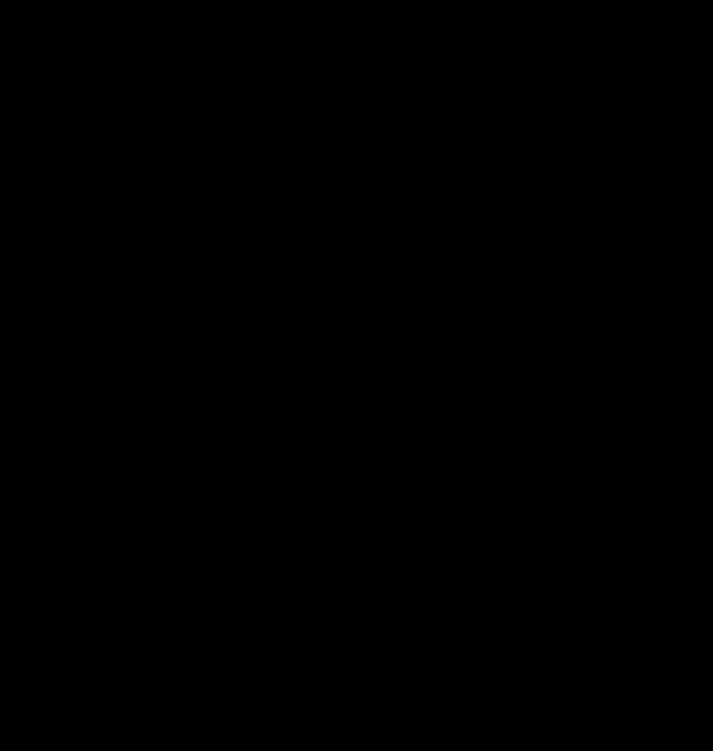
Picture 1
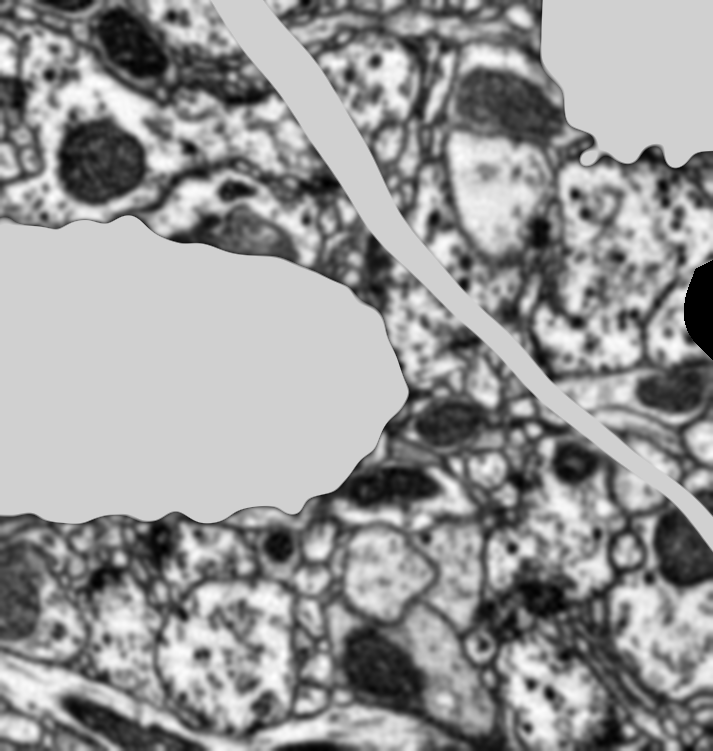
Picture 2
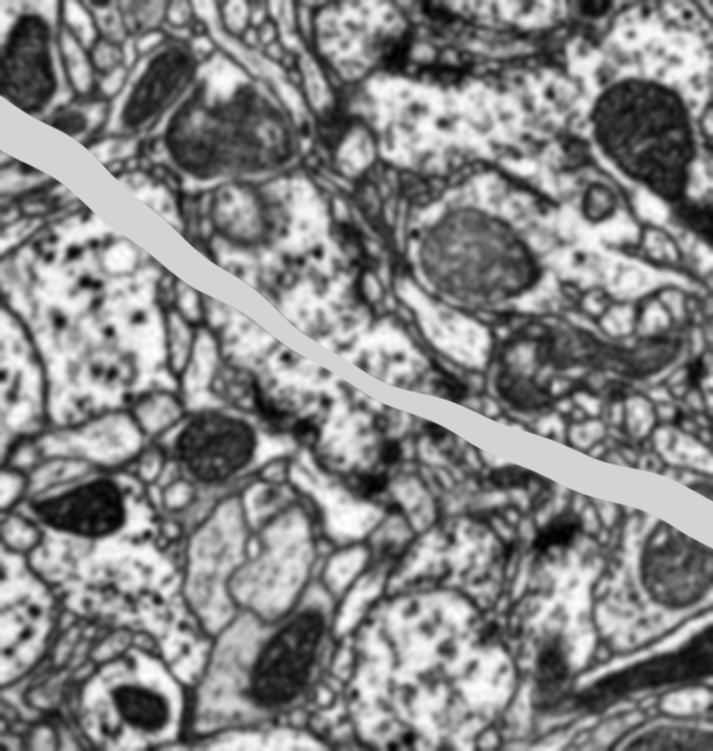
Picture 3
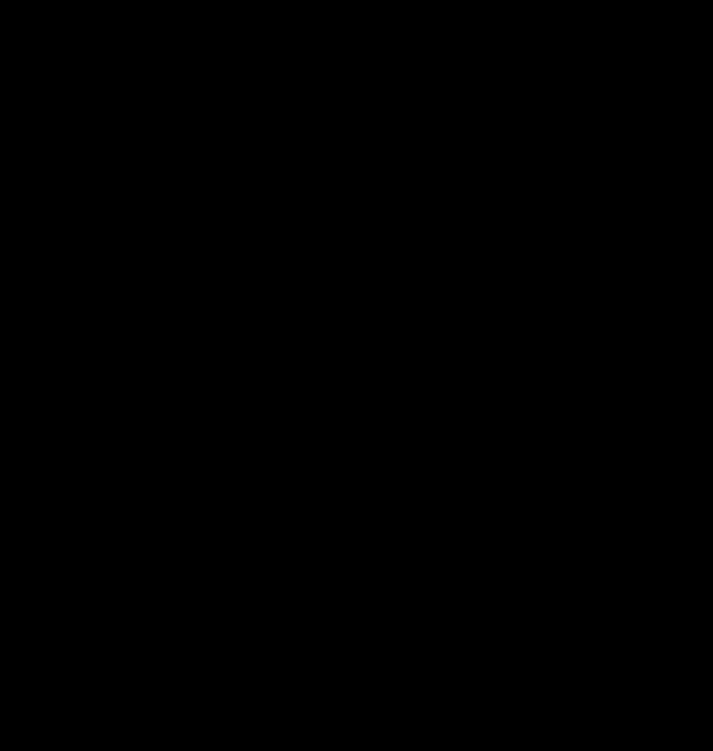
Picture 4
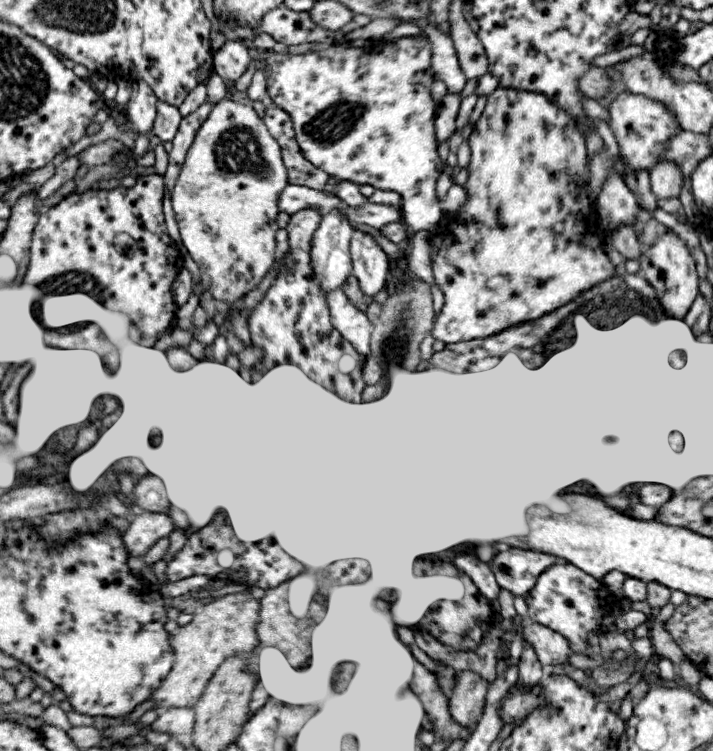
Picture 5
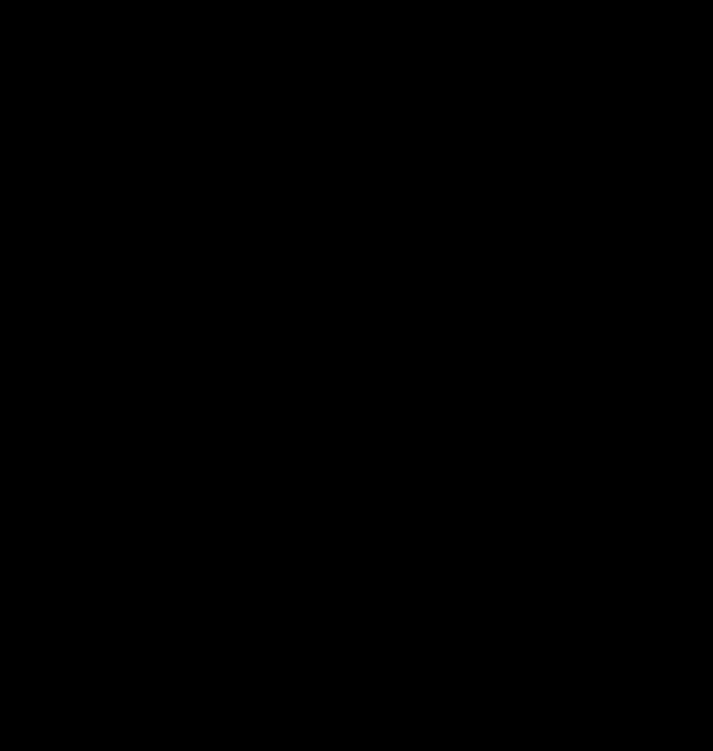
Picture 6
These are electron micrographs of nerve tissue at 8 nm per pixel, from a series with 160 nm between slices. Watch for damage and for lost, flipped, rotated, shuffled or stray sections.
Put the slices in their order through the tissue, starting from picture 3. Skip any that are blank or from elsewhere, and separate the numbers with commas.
3, 2, 5

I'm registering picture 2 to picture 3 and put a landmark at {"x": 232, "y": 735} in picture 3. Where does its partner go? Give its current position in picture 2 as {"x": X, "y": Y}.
{"x": 426, "y": 715}

